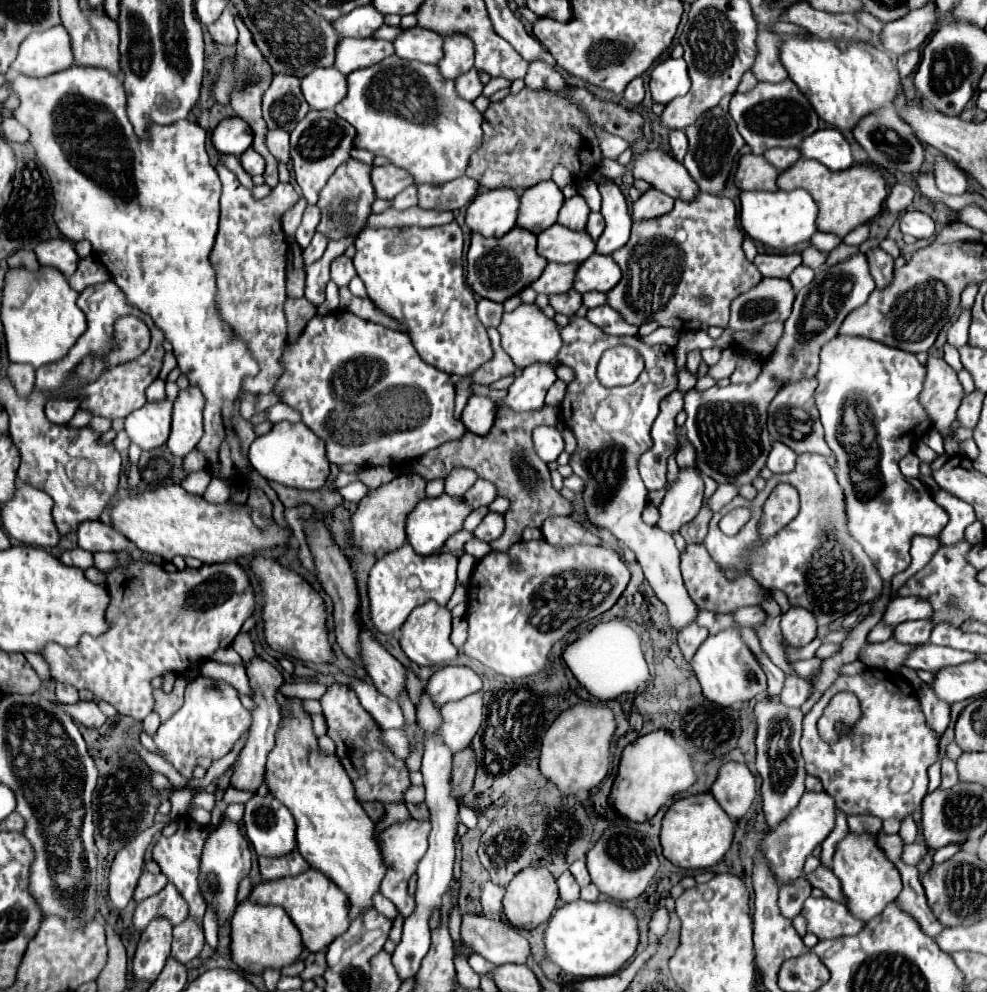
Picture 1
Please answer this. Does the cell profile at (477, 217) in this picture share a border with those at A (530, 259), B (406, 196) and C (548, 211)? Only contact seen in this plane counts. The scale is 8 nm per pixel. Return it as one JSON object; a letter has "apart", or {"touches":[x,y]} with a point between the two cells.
{"A":{"touches":[493,236]},"B":"apart","C":{"touches":[518,209]}}

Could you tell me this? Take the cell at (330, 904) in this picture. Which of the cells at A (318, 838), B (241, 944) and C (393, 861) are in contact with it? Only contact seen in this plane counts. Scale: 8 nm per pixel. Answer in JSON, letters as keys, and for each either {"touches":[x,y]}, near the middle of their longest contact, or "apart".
{"A":{"touches":[337,887]},"B":{"touches":[285,913]},"C":"apart"}

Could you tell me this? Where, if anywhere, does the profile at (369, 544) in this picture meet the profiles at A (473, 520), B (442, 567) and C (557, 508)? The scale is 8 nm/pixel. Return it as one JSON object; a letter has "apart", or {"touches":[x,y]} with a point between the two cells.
{"A":"apart","B":{"touches":[392,549]},"C":{"touches":[420,476]}}

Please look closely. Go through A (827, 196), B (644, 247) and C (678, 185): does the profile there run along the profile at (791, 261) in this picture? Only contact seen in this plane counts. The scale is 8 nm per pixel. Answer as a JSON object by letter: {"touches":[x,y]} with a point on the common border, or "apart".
{"A":"apart","B":{"touches":[758,269]},"C":"apart"}

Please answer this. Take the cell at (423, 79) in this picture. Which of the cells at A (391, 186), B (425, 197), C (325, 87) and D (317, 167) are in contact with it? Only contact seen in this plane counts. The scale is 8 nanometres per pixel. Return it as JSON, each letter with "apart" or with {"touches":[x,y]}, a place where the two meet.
{"A":{"touches":[403,169]},"B":{"touches":[441,183]},"C":{"touches":[345,94]},"D":{"touches":[349,123]}}

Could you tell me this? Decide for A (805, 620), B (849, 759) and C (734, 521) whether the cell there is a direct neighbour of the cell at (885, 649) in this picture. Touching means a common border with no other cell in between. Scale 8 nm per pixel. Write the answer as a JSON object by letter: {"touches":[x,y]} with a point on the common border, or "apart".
{"A":"apart","B":{"touches":[881,668]},"C":"apart"}

